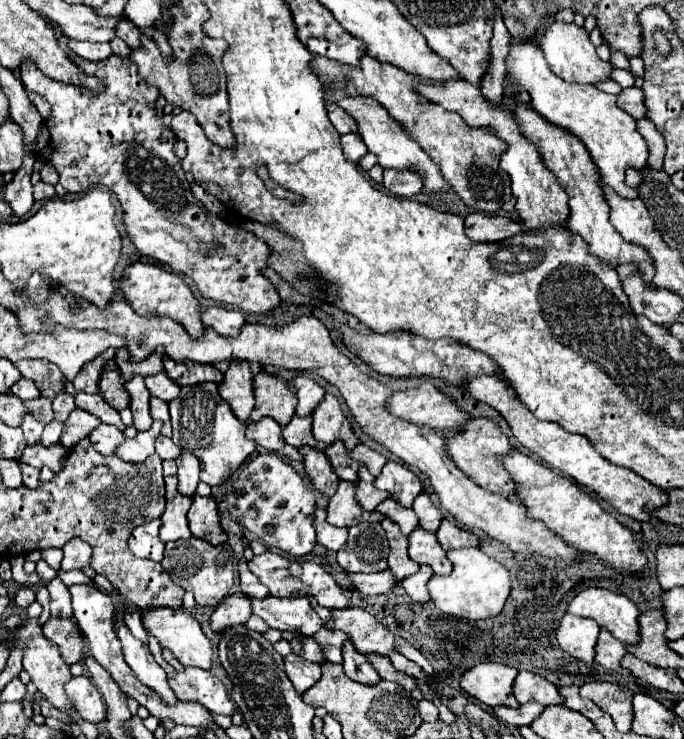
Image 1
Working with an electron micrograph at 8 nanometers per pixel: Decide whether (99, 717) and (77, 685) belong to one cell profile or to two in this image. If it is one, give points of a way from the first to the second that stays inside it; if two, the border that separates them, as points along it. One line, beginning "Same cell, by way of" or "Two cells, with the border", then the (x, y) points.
Same cell, by way of (96, 717)

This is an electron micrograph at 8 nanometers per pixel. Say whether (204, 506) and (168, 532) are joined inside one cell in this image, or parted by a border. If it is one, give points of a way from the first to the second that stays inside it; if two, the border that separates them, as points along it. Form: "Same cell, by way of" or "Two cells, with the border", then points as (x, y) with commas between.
Two cells, with the border (192, 536), (188, 524), (188, 512), (191, 508), (191, 505), (193, 504), (194, 496)

